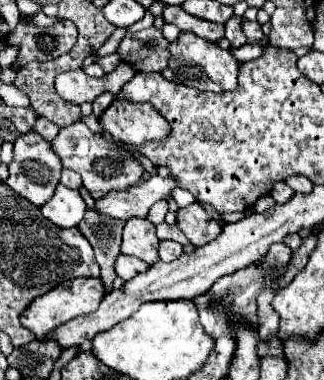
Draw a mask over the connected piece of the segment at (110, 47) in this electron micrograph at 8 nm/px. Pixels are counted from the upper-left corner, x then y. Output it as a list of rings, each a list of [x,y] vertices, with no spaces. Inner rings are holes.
[[[124,27],[117,28],[114,33],[106,40],[104,45],[96,52],[96,61],[98,61],[100,57],[116,52],[117,46],[125,37],[126,31],[127,30]]]

